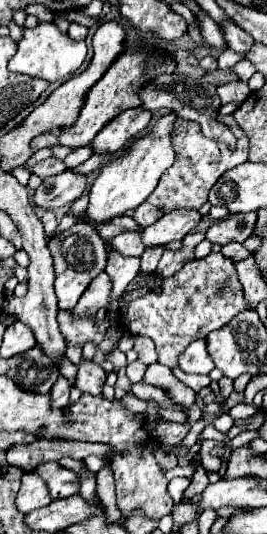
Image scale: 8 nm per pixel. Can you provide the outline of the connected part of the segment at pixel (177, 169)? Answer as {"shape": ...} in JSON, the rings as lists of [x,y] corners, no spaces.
{"shape":[[[219,115],[219,121],[235,132],[235,138],[237,138],[237,150],[235,152],[231,152],[226,144],[205,138],[201,134],[201,126],[197,122],[177,118],[175,132],[171,136],[173,150],[175,150],[175,164],[167,172],[163,172],[163,176],[161,176],[161,180],[157,184],[157,190],[153,194],[149,194],[149,198],[135,210],[133,218],[141,228],[151,226],[161,216],[165,216],[165,214],[169,214],[169,212],[173,212],[177,208],[199,210],[207,202],[207,194],[209,194],[211,186],[219,180],[219,176],[225,170],[229,170],[229,168],[233,168],[233,166],[247,160],[247,136],[237,126],[233,115]]]}

